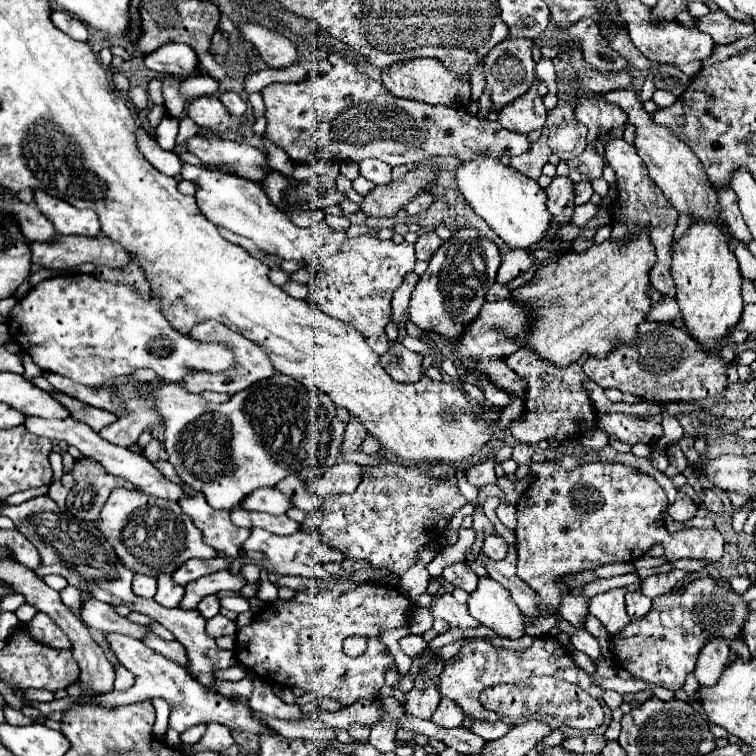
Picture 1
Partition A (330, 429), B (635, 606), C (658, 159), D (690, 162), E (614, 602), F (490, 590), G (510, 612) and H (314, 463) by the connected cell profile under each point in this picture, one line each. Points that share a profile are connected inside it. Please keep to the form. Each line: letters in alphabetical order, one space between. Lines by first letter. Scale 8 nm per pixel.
A H
B
C D
E
F G

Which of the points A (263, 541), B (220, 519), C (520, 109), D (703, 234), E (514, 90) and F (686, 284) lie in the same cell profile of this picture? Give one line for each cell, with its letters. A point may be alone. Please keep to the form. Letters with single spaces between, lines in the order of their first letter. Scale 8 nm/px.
A
B
C
D F
E

